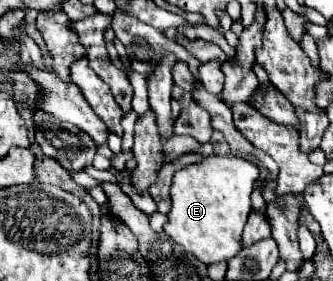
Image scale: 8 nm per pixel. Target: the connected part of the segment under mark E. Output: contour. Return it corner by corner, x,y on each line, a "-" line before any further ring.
207,156
203,162
177,170
171,184
171,210
165,232
203,264
229,260
241,250
241,232
251,212
249,196
257,176
259,168
239,156

